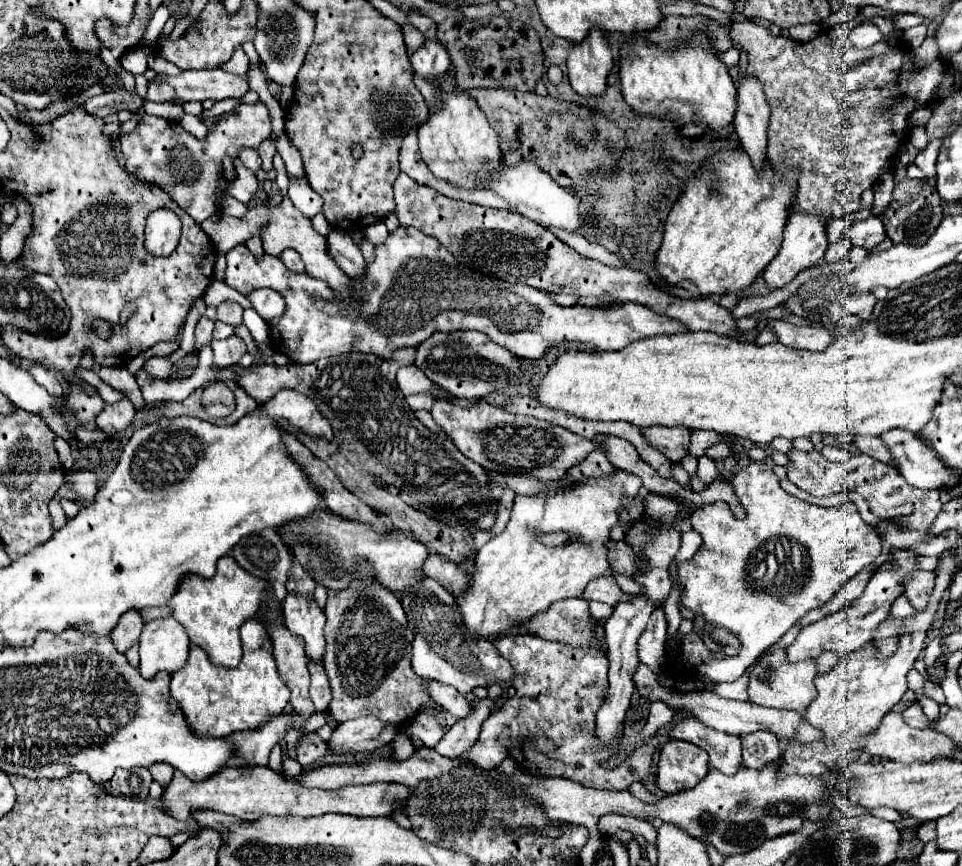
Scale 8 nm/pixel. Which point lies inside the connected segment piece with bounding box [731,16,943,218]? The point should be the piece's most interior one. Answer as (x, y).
(832, 115)

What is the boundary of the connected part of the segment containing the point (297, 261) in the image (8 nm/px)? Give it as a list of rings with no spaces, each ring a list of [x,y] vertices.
[[[283,250],[281,260],[283,260],[283,264],[285,264],[291,272],[297,272],[297,274],[305,272],[305,266],[303,266],[303,262],[301,262],[301,258],[299,258],[299,254],[297,254],[295,250]]]

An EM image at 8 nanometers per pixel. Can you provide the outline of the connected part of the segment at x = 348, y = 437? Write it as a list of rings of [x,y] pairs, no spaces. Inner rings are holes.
[[[415,346],[411,348],[399,348],[393,352],[391,360],[377,358],[375,354],[343,354],[343,356],[333,356],[333,358],[323,358],[313,364],[297,364],[289,362],[285,366],[275,366],[275,364],[251,364],[249,368],[233,366],[239,374],[239,384],[249,392],[257,404],[267,402],[277,390],[281,388],[293,388],[299,390],[301,394],[309,396],[311,400],[317,402],[317,408],[331,420],[331,426],[335,430],[335,440],[329,444],[327,440],[309,440],[307,436],[299,436],[299,440],[317,456],[321,458],[343,482],[349,492],[353,492],[357,498],[361,498],[367,506],[371,506],[375,512],[381,512],[383,516],[389,516],[393,526],[405,532],[411,532],[419,542],[429,546],[431,552],[437,552],[441,556],[447,556],[451,562],[459,564],[465,562],[467,554],[463,548],[463,536],[473,530],[473,524],[479,516],[493,514],[497,516],[499,502],[491,500],[491,482],[485,478],[485,470],[479,464],[473,464],[469,458],[465,458],[455,444],[443,434],[433,434],[421,420],[415,418],[413,410],[405,402],[403,392],[397,386],[395,372],[401,366],[413,364],[415,362]],[[375,478],[379,478],[385,486],[377,486]],[[389,486],[397,486],[399,494],[417,494],[417,492],[433,492],[433,498],[437,498],[439,504],[431,504],[431,512],[439,518],[429,516],[423,510],[417,510],[409,504],[405,504],[399,496],[389,496]]]

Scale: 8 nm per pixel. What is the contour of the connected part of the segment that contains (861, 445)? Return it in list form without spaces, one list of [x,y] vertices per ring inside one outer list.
[[[857,436],[853,440],[853,446],[863,452],[863,454],[869,454],[871,458],[879,460],[879,462],[885,462],[885,464],[891,464],[891,454],[889,450],[885,450],[885,444],[879,440],[879,438],[861,438]]]

